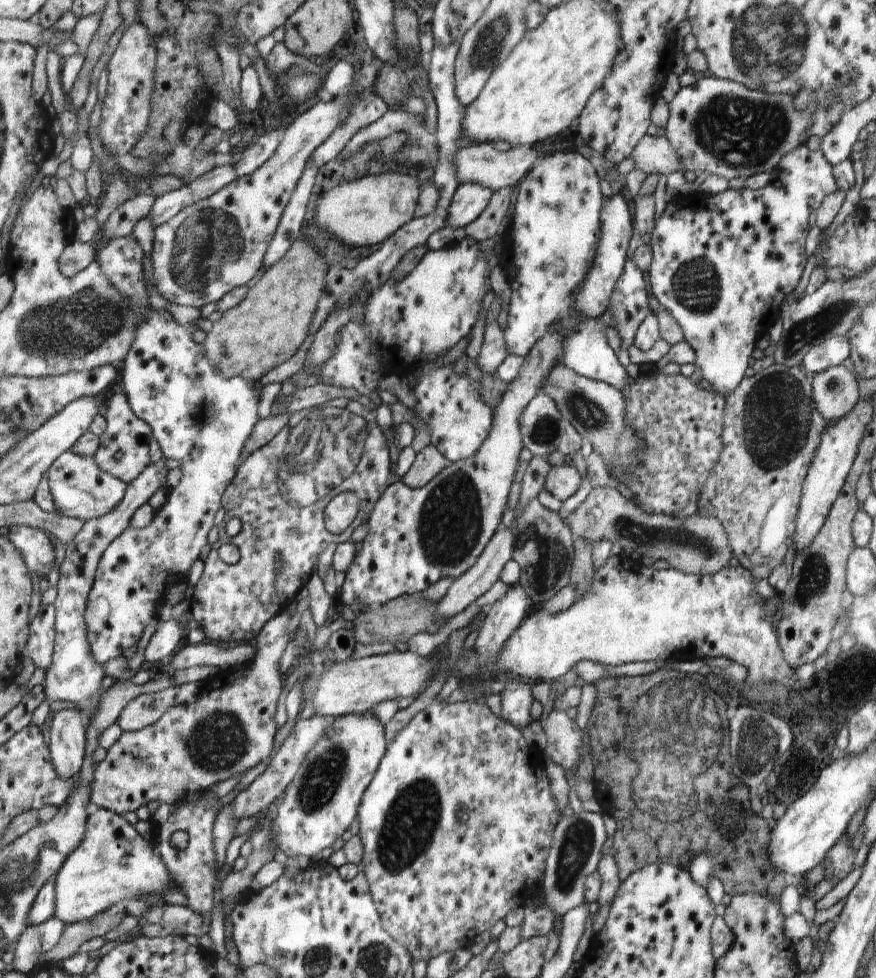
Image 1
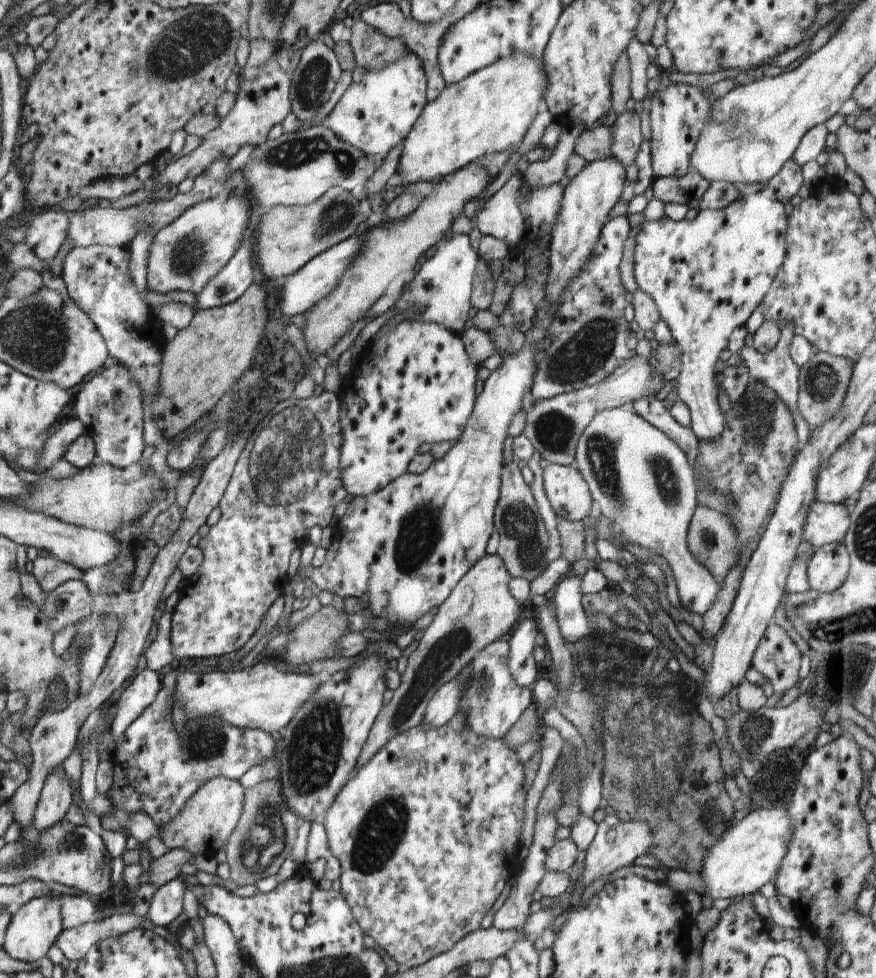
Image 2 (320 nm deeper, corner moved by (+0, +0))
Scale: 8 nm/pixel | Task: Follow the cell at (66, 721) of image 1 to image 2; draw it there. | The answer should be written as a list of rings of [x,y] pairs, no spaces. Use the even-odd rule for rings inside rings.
[[[59,766],[46,777],[33,818],[38,832],[52,829],[64,820],[70,804],[73,803],[71,797],[73,792],[70,789],[70,780],[67,778],[68,776]]]

